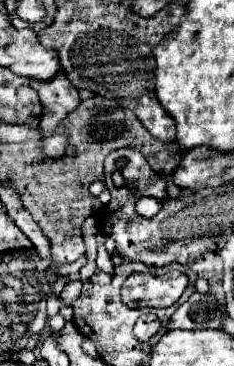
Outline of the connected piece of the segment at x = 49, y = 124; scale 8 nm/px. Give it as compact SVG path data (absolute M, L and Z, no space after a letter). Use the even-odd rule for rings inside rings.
M60 73L56 75L52 81L34 81L32 87L38 91L38 93L44 93L40 95L40 101L42 101L42 107L44 107L44 115L42 115L42 121L40 121L40 131L42 131L42 141L44 141L44 153L52 155L52 157L58 157L62 155L62 141L50 141L52 133L60 127L60 123L64 121L64 117L74 111L74 107L78 107L80 103L80 97L78 97L78 89Z

